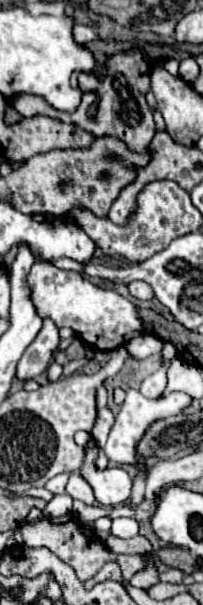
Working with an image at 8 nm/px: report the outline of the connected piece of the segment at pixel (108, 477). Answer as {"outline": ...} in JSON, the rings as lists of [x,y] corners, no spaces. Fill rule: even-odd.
{"outline":[[[97,447],[89,449],[85,455],[83,477],[93,487],[97,503],[113,507],[125,503],[131,497],[131,477],[119,467],[97,471],[95,459],[97,459]]]}

